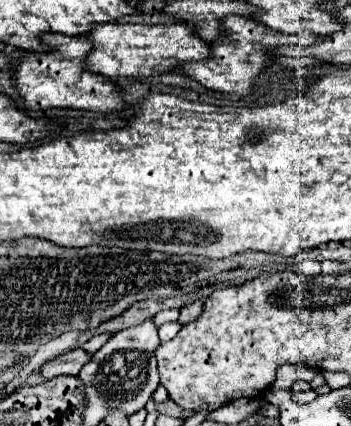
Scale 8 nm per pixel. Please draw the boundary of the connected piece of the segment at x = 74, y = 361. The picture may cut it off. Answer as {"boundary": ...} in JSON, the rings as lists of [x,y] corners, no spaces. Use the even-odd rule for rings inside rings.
{"boundary":[[[76,348],[76,350],[66,352],[64,356],[58,356],[50,362],[46,362],[40,372],[46,380],[50,380],[54,376],[60,376],[60,374],[78,374],[78,370],[86,364],[88,358],[92,358],[92,354],[88,354],[82,348]]]}

